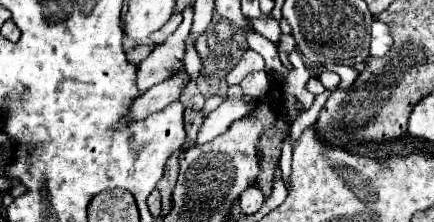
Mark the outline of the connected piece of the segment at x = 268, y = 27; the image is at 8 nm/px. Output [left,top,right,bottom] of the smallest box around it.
[252,18,282,44]

